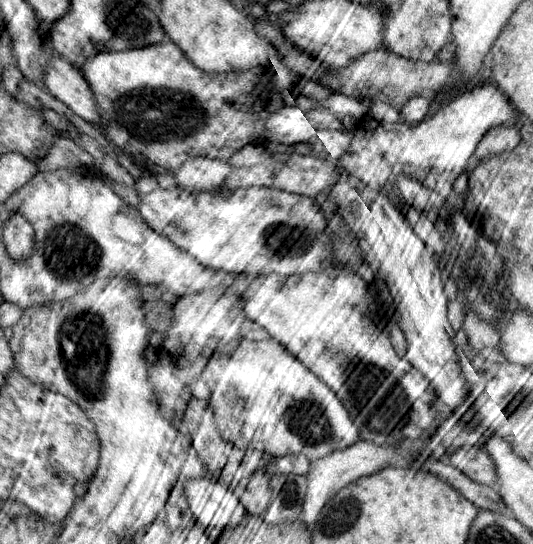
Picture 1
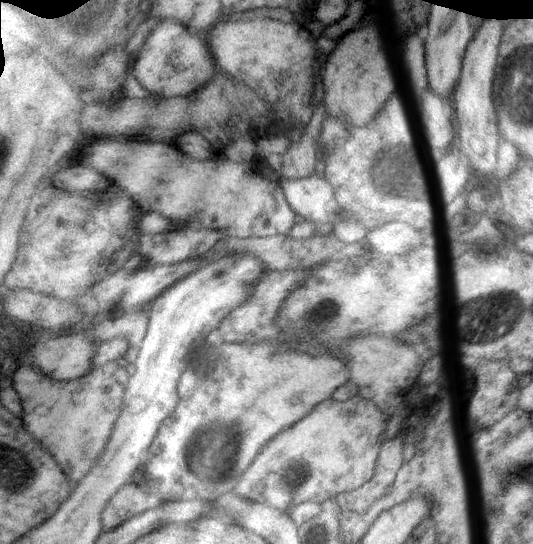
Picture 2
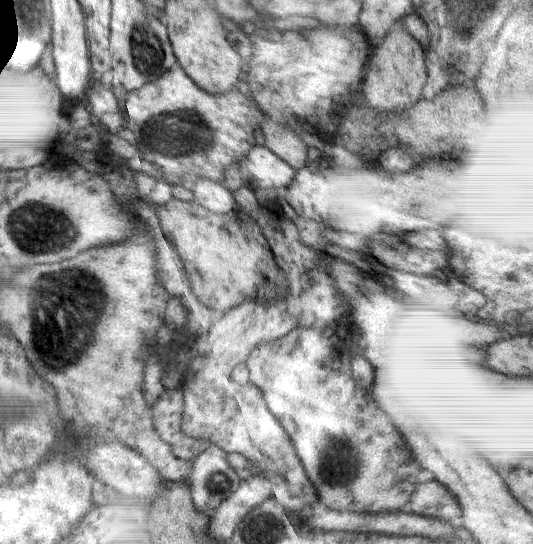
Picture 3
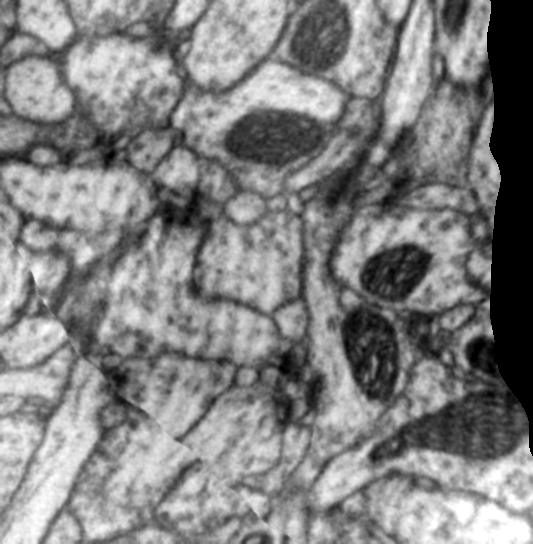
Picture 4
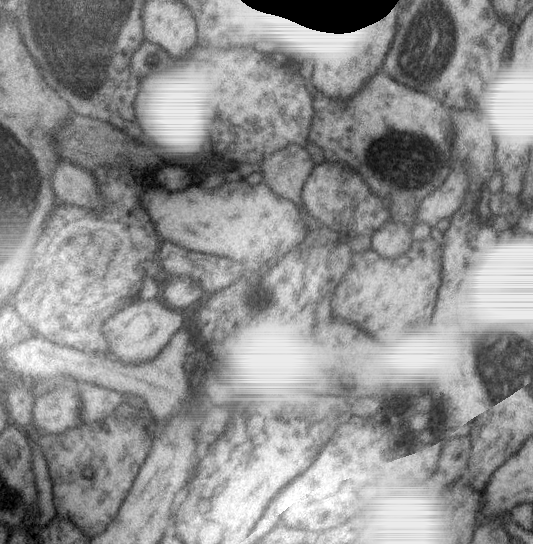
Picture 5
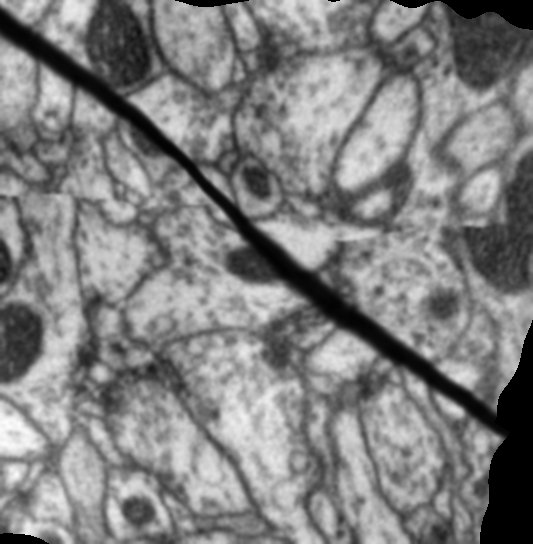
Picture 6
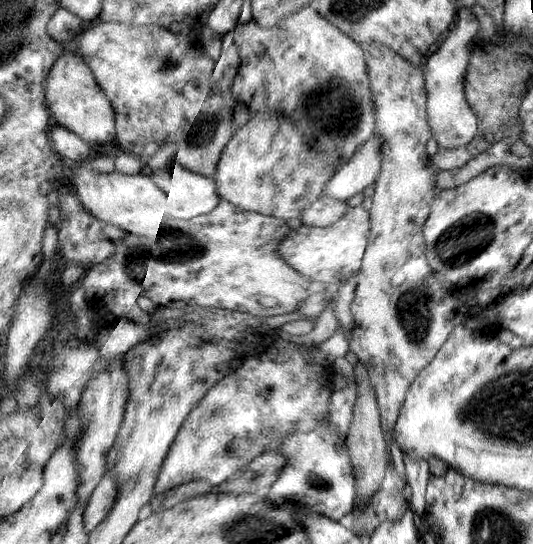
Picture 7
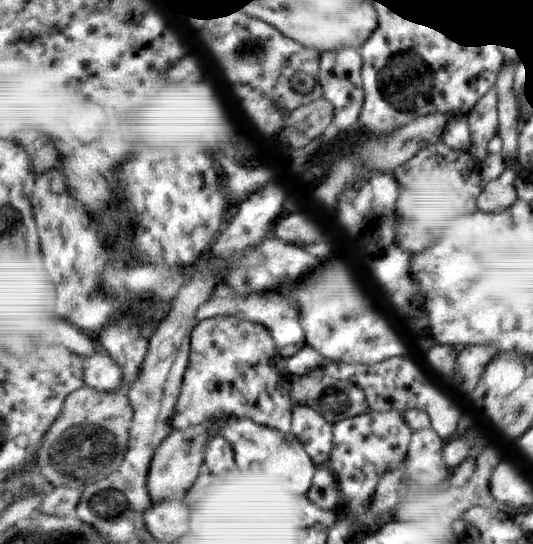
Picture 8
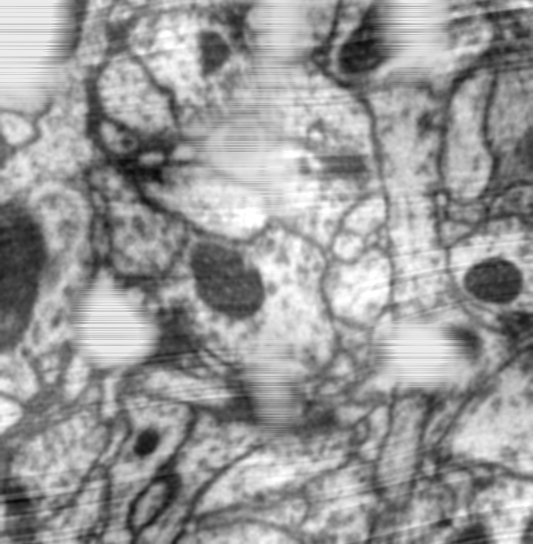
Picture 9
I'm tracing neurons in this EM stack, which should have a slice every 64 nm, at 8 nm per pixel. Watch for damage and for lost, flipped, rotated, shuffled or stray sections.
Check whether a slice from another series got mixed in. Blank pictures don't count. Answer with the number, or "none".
8

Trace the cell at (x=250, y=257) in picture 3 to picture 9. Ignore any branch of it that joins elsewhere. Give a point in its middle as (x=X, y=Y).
(x=360, y=293)

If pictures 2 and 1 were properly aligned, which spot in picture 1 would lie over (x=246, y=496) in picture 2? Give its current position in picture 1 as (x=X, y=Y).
(x=355, y=443)

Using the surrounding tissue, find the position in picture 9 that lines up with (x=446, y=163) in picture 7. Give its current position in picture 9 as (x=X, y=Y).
(x=457, y=213)

